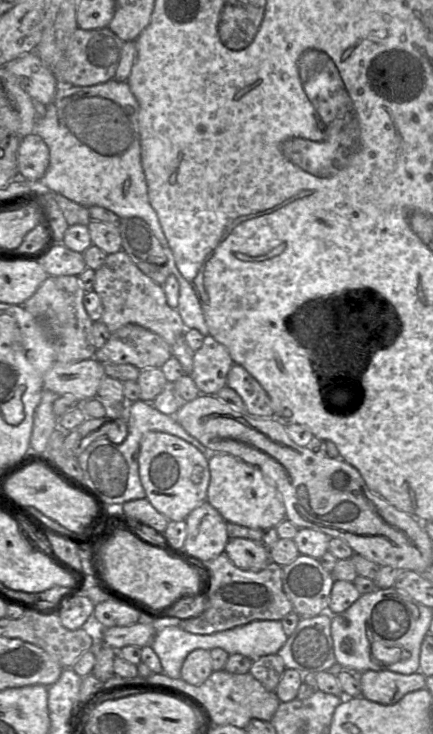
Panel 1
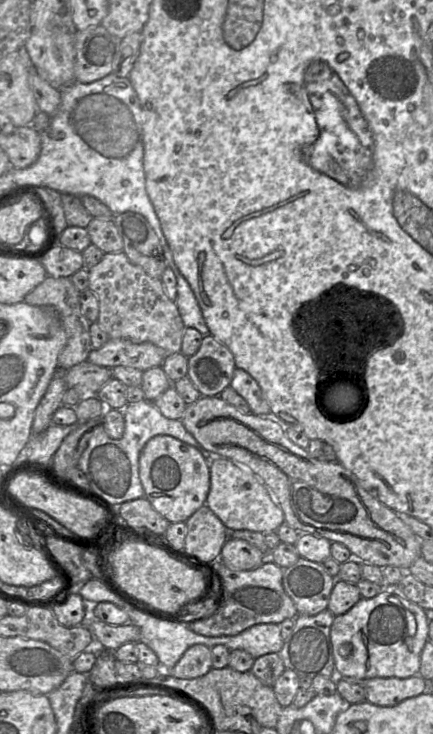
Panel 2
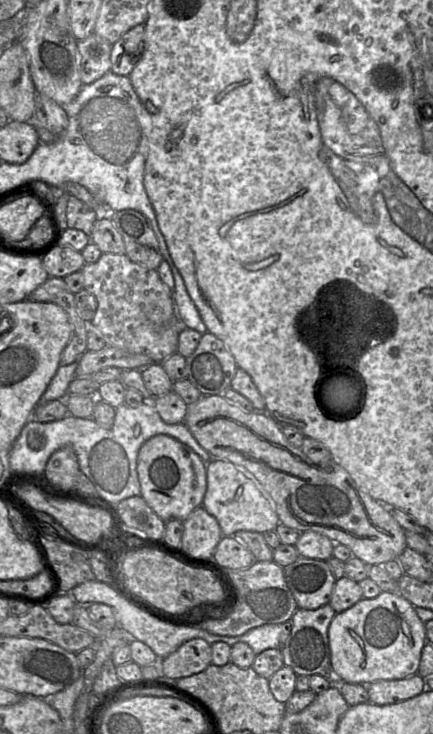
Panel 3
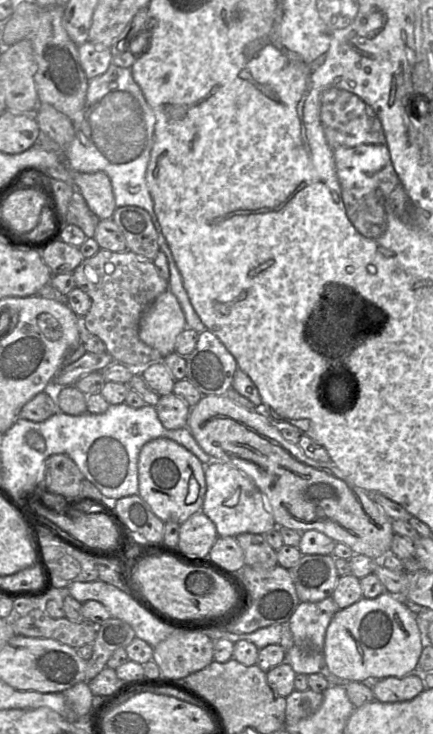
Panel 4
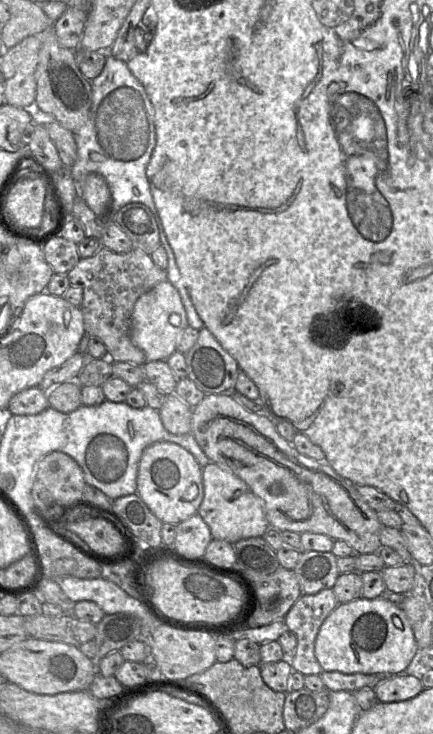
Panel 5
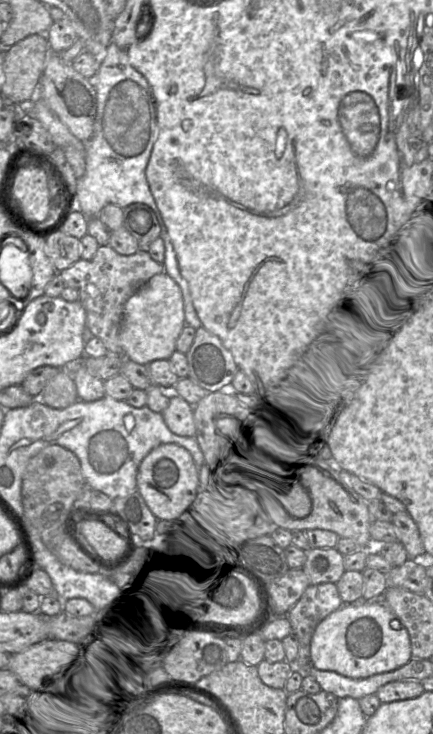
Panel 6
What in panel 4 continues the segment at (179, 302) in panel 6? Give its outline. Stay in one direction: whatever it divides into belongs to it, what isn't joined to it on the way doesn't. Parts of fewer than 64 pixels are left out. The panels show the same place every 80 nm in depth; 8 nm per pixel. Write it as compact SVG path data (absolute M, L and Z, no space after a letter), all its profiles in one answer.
M168 289L142 313L139 322L139 337L142 342L157 350L164 358L176 352L178 336L185 328L186 320L182 308L175 295Z

